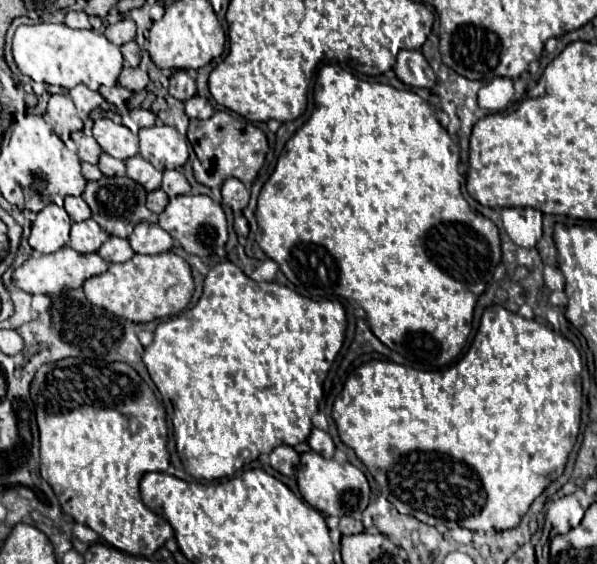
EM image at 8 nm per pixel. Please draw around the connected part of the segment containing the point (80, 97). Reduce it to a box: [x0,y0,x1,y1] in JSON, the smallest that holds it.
[68,85,104,115]

